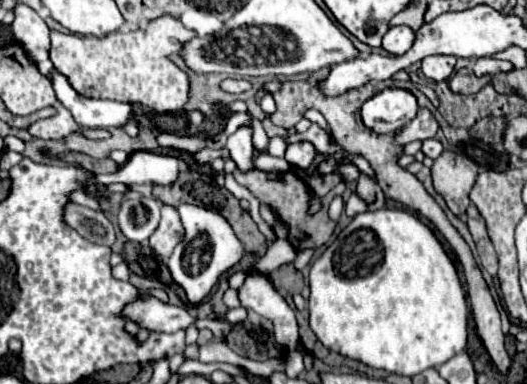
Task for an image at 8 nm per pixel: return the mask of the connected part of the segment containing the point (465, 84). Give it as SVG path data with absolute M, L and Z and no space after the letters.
M461 68L459 72L455 72L449 78L449 88L453 92L461 92L461 94L475 94L479 92L483 86L487 86L491 80L491 76L481 76L477 78L469 68Z

